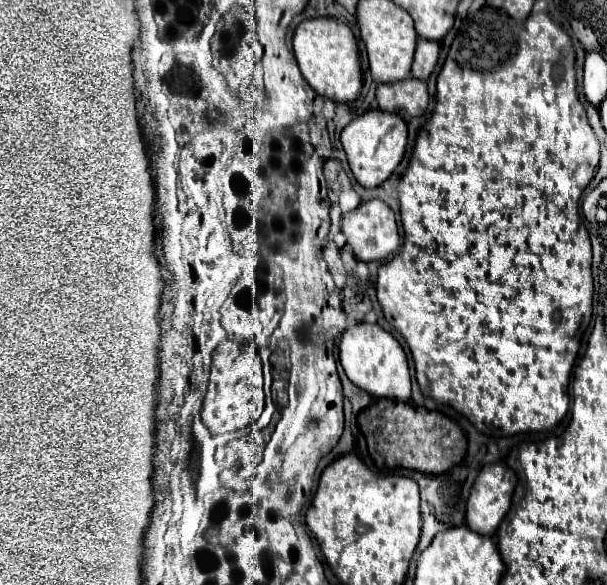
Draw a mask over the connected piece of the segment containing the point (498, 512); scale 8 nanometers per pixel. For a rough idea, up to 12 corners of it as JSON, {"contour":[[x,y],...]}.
{"contour":[[486,464],[466,506],[466,526],[494,534],[516,474]]}

